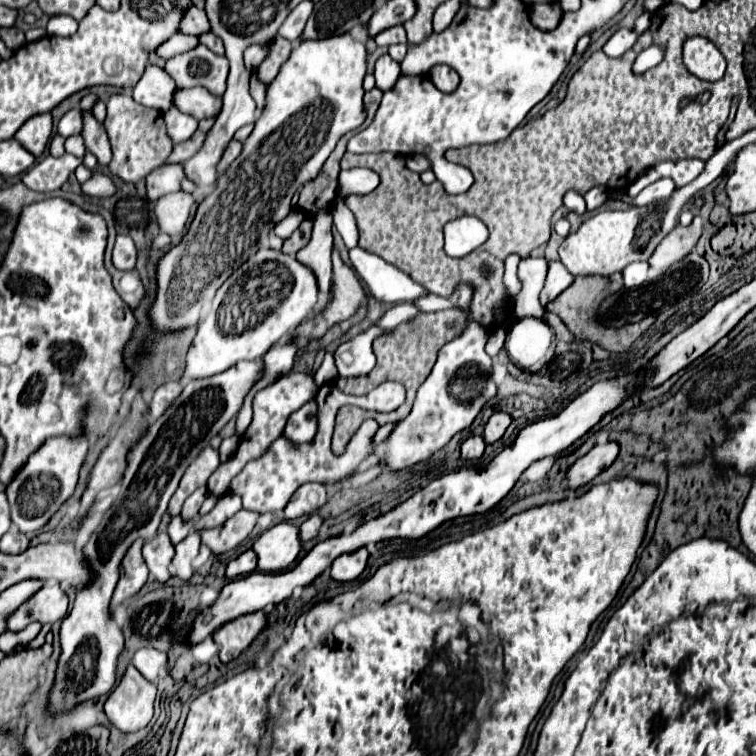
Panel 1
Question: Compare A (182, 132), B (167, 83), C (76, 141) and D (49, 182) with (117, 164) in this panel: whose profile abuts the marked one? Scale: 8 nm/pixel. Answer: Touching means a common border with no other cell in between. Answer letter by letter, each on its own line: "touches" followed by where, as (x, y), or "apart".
A: touches (166, 129)
B: touches (143, 105)
C: apart
D: apart

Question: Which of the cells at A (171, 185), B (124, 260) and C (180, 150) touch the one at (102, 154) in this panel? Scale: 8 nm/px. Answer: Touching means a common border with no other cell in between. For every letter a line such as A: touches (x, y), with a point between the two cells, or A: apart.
A: apart
B: apart
C: apart

